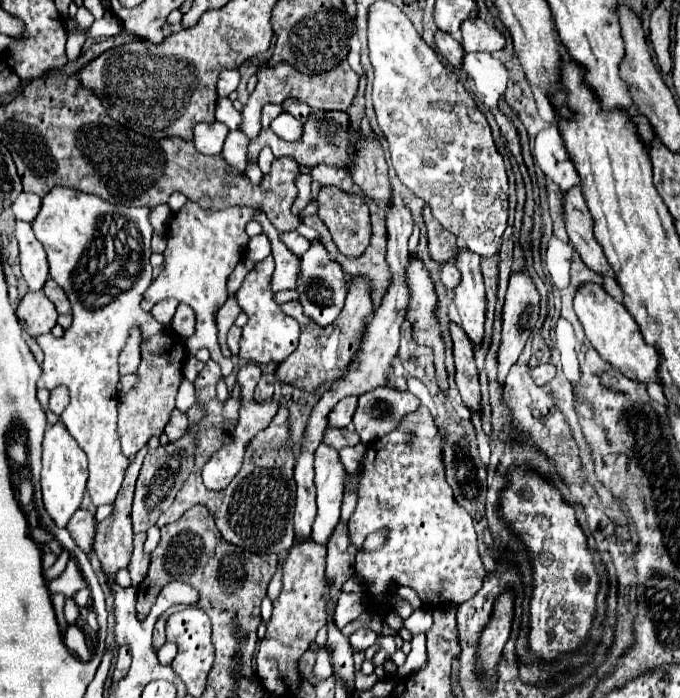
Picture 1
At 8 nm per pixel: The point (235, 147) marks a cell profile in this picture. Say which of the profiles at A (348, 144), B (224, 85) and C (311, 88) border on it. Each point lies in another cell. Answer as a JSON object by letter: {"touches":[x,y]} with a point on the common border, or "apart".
{"A":{"touches":[246,152]},"B":"apart","C":{"touches":[244,134]}}

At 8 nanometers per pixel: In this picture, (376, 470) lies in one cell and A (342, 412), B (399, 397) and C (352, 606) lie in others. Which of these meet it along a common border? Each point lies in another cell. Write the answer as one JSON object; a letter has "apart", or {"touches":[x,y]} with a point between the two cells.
{"A":"apart","B":{"touches":[394,429]},"C":{"touches":[368,600]}}

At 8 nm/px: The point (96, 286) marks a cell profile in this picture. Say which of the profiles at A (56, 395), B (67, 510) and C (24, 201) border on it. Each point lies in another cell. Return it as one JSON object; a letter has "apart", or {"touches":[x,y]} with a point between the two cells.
{"A":{"touches":[69,396]},"B":{"touches":[80,448]},"C":{"touches":[39,209]}}

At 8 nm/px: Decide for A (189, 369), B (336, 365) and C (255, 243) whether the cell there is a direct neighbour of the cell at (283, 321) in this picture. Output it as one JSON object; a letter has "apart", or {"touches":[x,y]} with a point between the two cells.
{"A":"apart","B":{"touches":[298,332]},"C":{"touches":[263,259]}}

